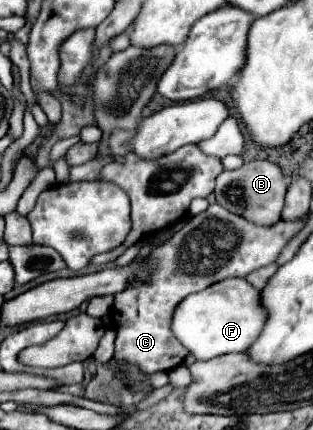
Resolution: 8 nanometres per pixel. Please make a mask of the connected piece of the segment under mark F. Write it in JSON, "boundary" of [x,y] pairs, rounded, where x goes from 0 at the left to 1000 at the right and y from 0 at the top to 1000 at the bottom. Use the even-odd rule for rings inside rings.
{"boundary":[[[783,647],[706,651],[649,679],[597,688],[559,721],[546,767],[623,837],[674,837],[738,819],[783,819],[834,777],[853,749],[853,721],[834,707],[834,679]]]}

